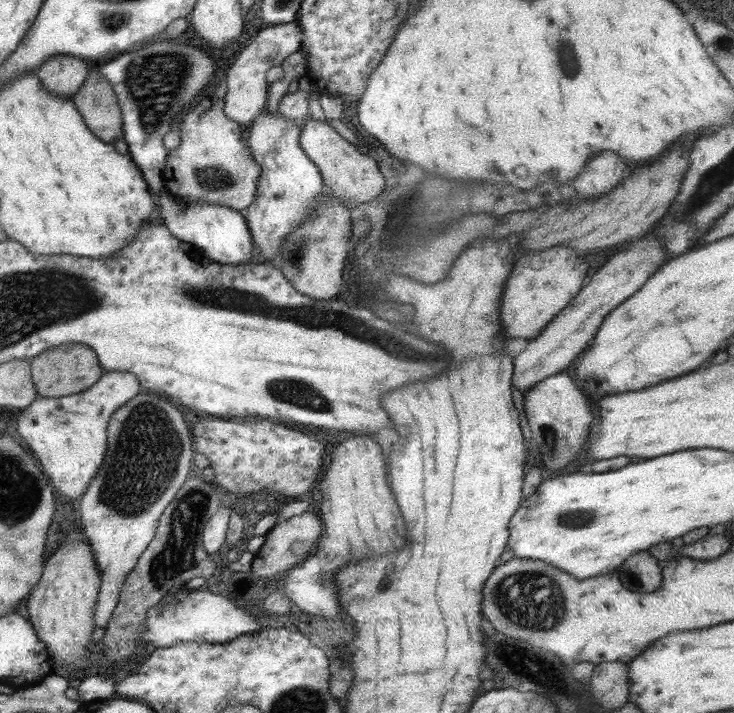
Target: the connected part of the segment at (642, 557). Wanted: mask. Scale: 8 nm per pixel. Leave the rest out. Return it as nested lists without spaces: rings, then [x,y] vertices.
[[[639,552],[621,564],[617,574],[619,574],[619,582],[623,588],[637,592],[637,594],[647,594],[661,586],[659,568],[661,566],[649,554]]]

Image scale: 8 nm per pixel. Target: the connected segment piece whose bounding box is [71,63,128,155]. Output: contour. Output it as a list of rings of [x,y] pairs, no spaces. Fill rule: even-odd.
[[[97,64],[91,65],[84,83],[72,96],[71,101],[82,116],[91,134],[95,135],[119,154],[128,154],[122,134],[122,114],[115,93],[109,83],[96,71]]]

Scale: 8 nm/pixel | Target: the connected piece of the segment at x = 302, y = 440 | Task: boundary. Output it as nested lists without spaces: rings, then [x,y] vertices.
[[[205,418],[205,420],[199,420],[199,422],[195,422],[193,427],[190,429],[192,435],[192,446],[195,453],[203,454],[205,458],[209,461],[208,466],[213,469],[214,477],[211,479],[211,483],[213,483],[216,487],[219,487],[224,493],[231,494],[235,499],[245,498],[245,500],[250,500],[252,496],[259,492],[260,490],[271,490],[271,492],[277,492],[277,494],[281,494],[281,496],[297,496],[299,494],[303,494],[311,489],[312,485],[315,485],[318,480],[318,476],[323,472],[323,463],[325,462],[325,458],[327,458],[327,452],[329,450],[328,446],[324,443],[320,443],[319,441],[310,438],[309,436],[301,433],[300,431],[289,429],[289,427],[284,427],[278,424],[274,424],[268,422],[263,419],[257,419],[249,422],[246,421],[244,423],[230,422],[227,419],[219,419],[219,418]]]

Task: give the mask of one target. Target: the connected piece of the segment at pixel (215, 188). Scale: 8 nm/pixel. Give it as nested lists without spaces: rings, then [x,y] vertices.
[[[209,94],[199,97],[197,104],[177,116],[179,146],[167,151],[162,186],[179,200],[209,203],[244,212],[256,196],[260,168],[251,159],[238,124],[224,115],[223,107],[223,100]]]

